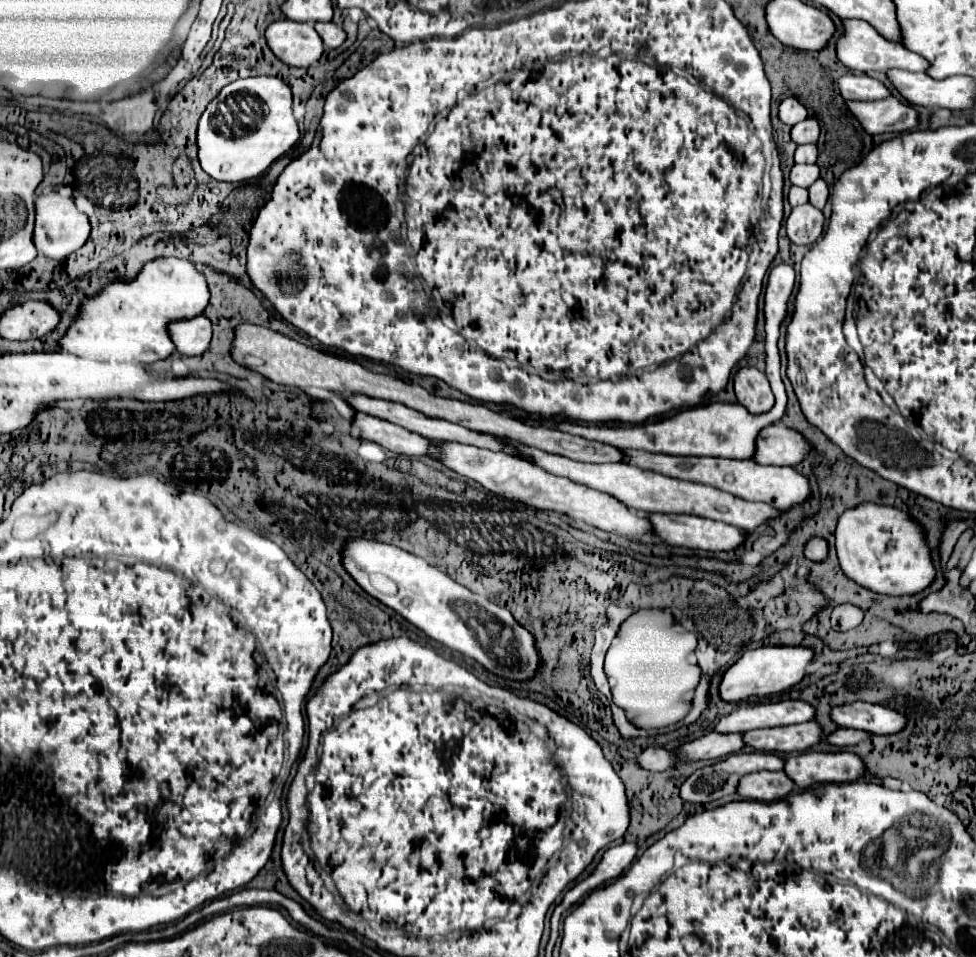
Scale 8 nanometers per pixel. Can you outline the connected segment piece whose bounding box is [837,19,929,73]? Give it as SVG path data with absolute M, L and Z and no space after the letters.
M845 19L843 25L845 25L845 35L837 41L837 57L845 67L853 71L861 71L861 73L889 71L889 69L903 69L903 71L927 71L929 69L929 63L921 55L905 49L903 45L887 41L867 21Z

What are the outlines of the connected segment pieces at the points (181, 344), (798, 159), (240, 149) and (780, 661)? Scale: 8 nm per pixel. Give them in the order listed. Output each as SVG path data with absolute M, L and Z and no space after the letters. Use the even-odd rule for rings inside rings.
M205 315L183 321L183 323L173 323L171 325L171 337L173 337L177 351L183 357L203 355L211 343L211 327L213 325Z
M801 145L795 151L795 163L815 163L819 155L817 145Z
M245 77L225 85L199 119L199 163L217 181L245 181L267 171L301 137L291 111L291 89L277 77Z
M759 647L743 653L743 657L731 665L721 681L721 697L725 701L741 701L747 697L763 697L785 691L803 681L807 665L815 659L811 647Z

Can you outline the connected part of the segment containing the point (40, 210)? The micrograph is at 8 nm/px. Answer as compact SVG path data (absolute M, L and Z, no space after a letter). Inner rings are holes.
M47 193L47 195L41 195L35 201L35 209L37 209L37 217L35 217L33 243L35 243L37 251L39 251L39 255L61 261L61 259L75 253L77 249L81 249L87 243L87 239L91 235L91 223L87 219L87 215L83 215L75 207L73 199L61 197L59 193Z

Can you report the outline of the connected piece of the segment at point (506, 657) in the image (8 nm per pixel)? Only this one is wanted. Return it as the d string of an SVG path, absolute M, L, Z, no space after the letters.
M349 537L343 557L345 569L371 597L395 609L431 639L479 661L499 677L523 681L535 675L535 669L539 667L535 639L505 607L465 589L439 569L427 565L421 557L409 555L393 545Z

